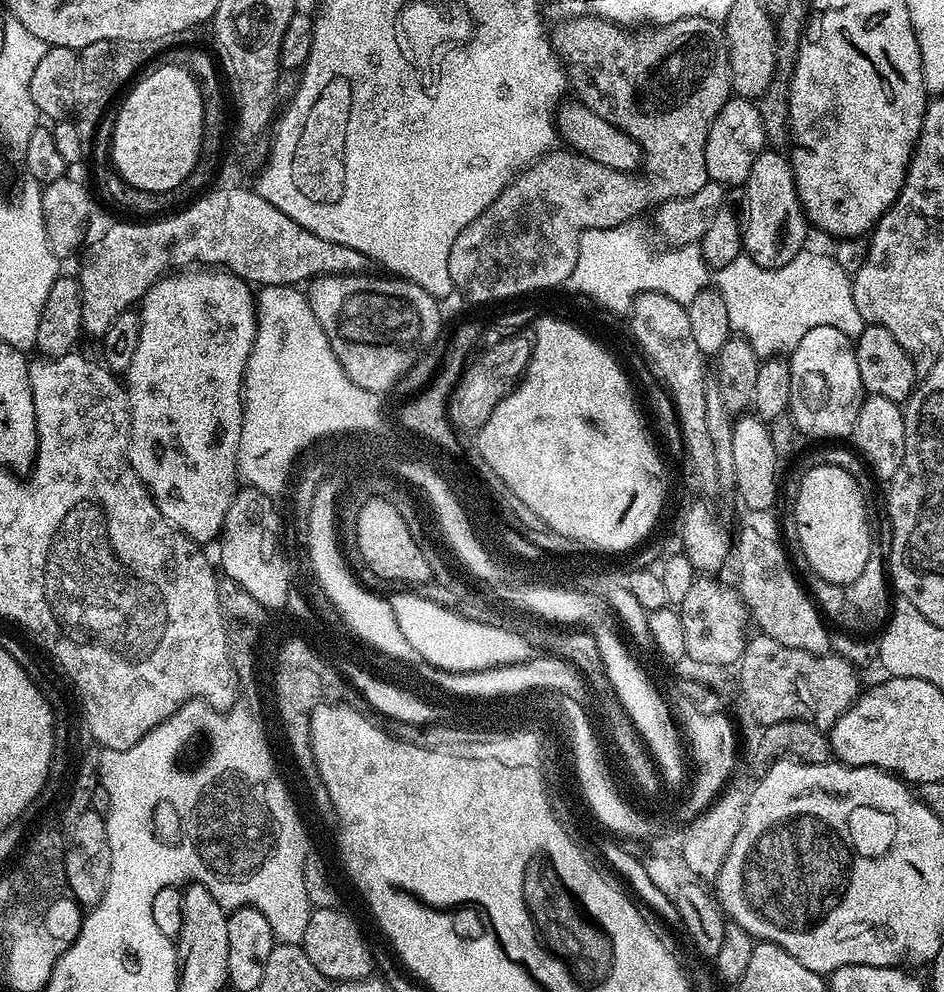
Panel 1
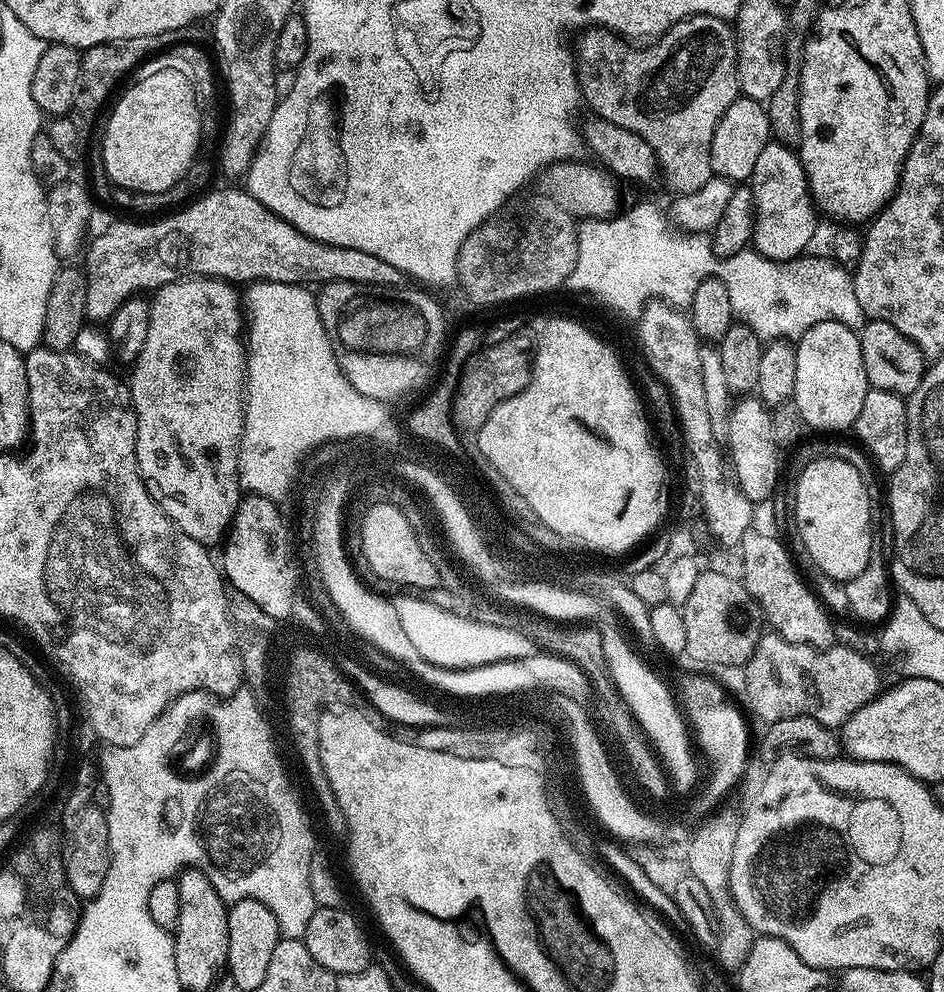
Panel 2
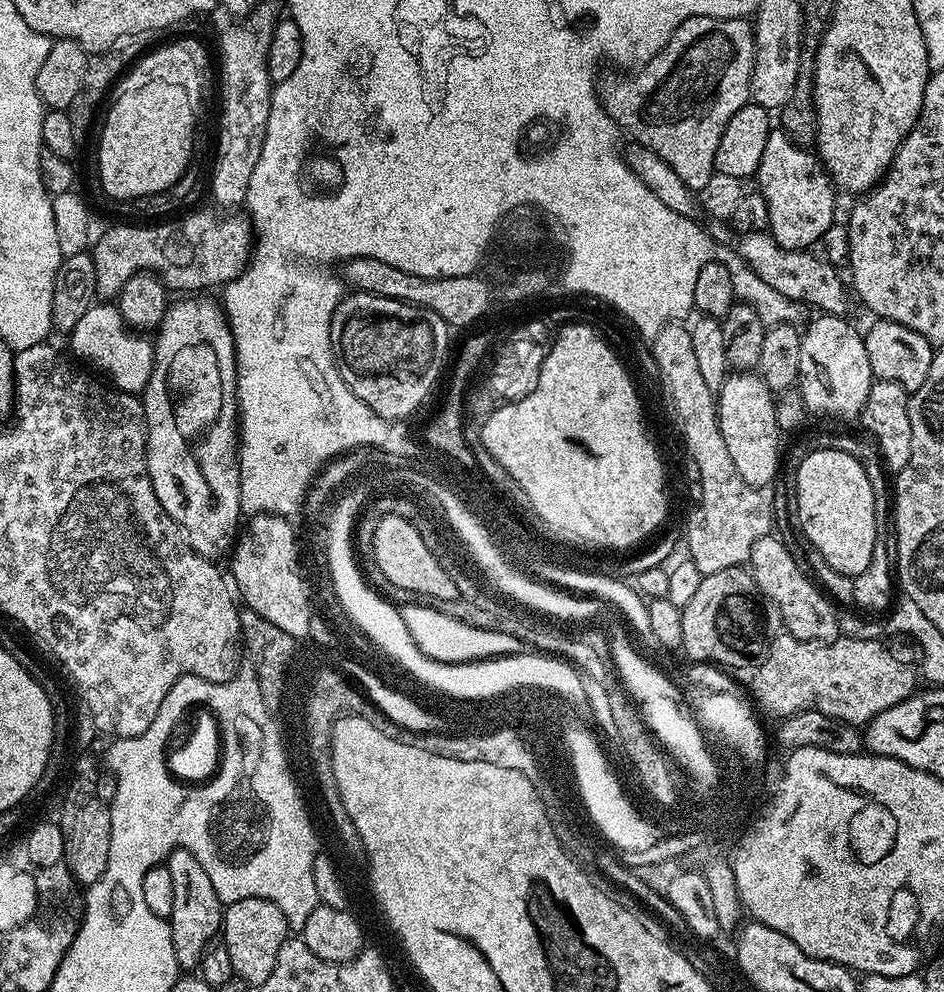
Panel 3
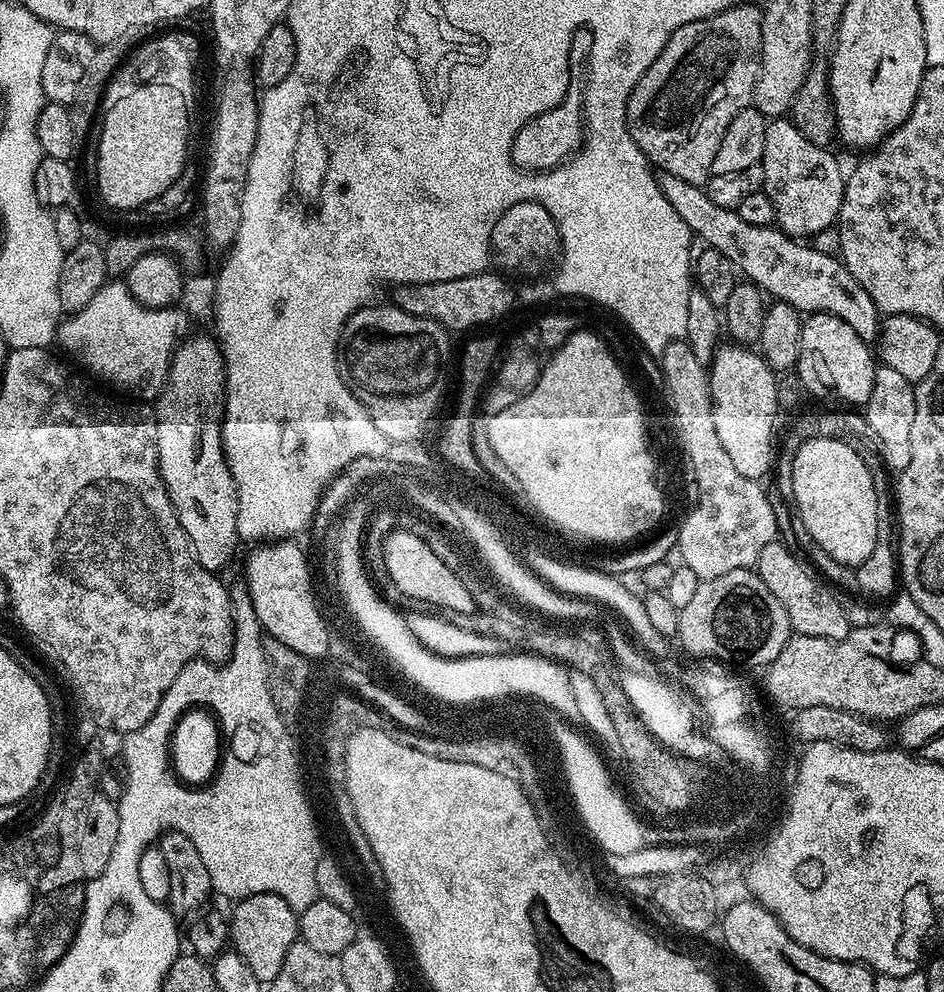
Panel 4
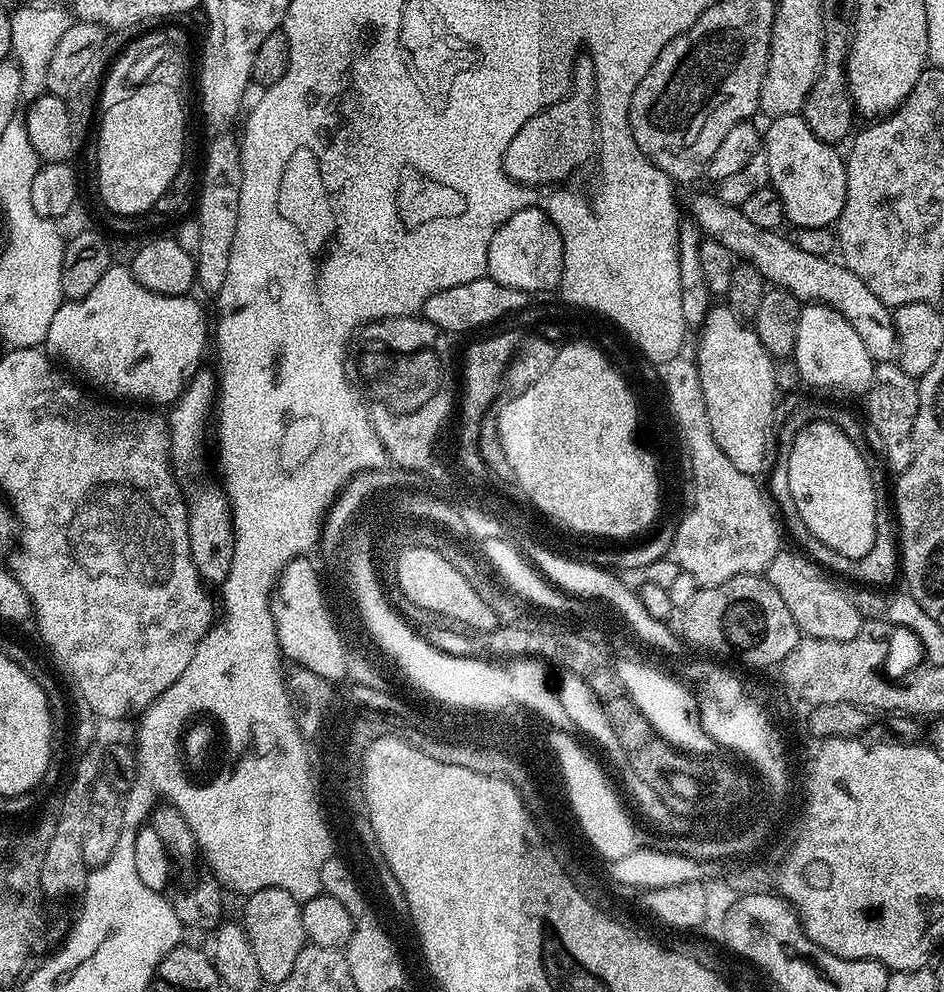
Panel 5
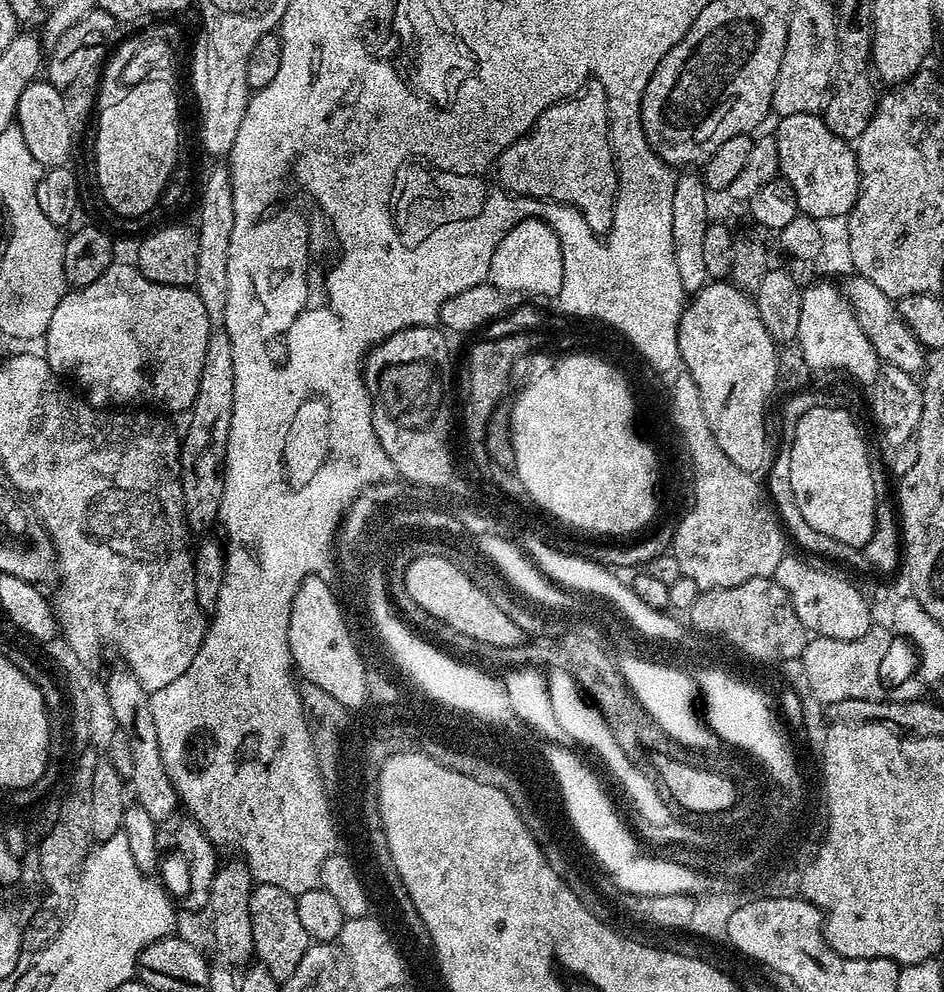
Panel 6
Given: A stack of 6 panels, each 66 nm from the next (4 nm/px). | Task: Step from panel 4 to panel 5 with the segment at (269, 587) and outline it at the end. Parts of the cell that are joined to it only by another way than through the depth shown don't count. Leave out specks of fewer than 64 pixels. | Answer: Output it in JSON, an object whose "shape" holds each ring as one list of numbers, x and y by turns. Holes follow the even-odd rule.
{"shape":[[308,558,291,560,276,578,276,587,272,590,272,617,276,623,276,637,280,643,280,650,285,661,293,660,293,665,313,671,324,679,329,676,339,676,343,667,339,640,332,630,320,601,320,592,317,591,313,561]]}

